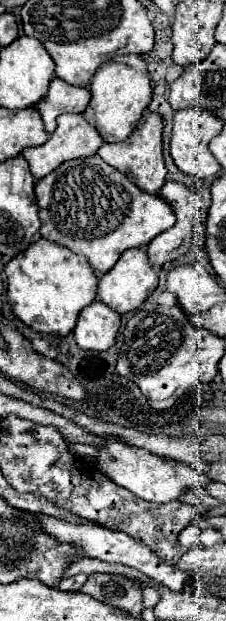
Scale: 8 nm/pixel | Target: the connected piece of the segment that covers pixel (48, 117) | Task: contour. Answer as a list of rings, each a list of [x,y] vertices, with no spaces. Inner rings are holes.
[[[53,78],[49,84],[47,96],[37,104],[37,110],[43,118],[45,130],[51,134],[55,130],[55,118],[63,112],[83,112],[91,100],[87,88],[71,86],[65,80]]]

